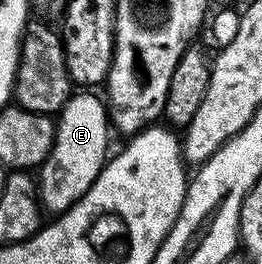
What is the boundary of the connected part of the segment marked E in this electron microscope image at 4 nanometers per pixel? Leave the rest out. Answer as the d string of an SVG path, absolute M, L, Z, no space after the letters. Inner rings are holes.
M74 92L56 118L53 150L39 167L39 201L46 214L60 215L68 211L81 200L105 168L110 152L111 117L106 102L100 96L92 97L89 93L92 92Z

